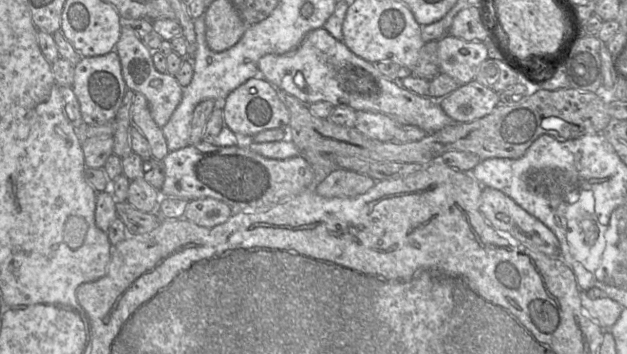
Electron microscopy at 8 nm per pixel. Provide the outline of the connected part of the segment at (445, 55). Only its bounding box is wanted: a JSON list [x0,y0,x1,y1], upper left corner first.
[437,34,489,86]

